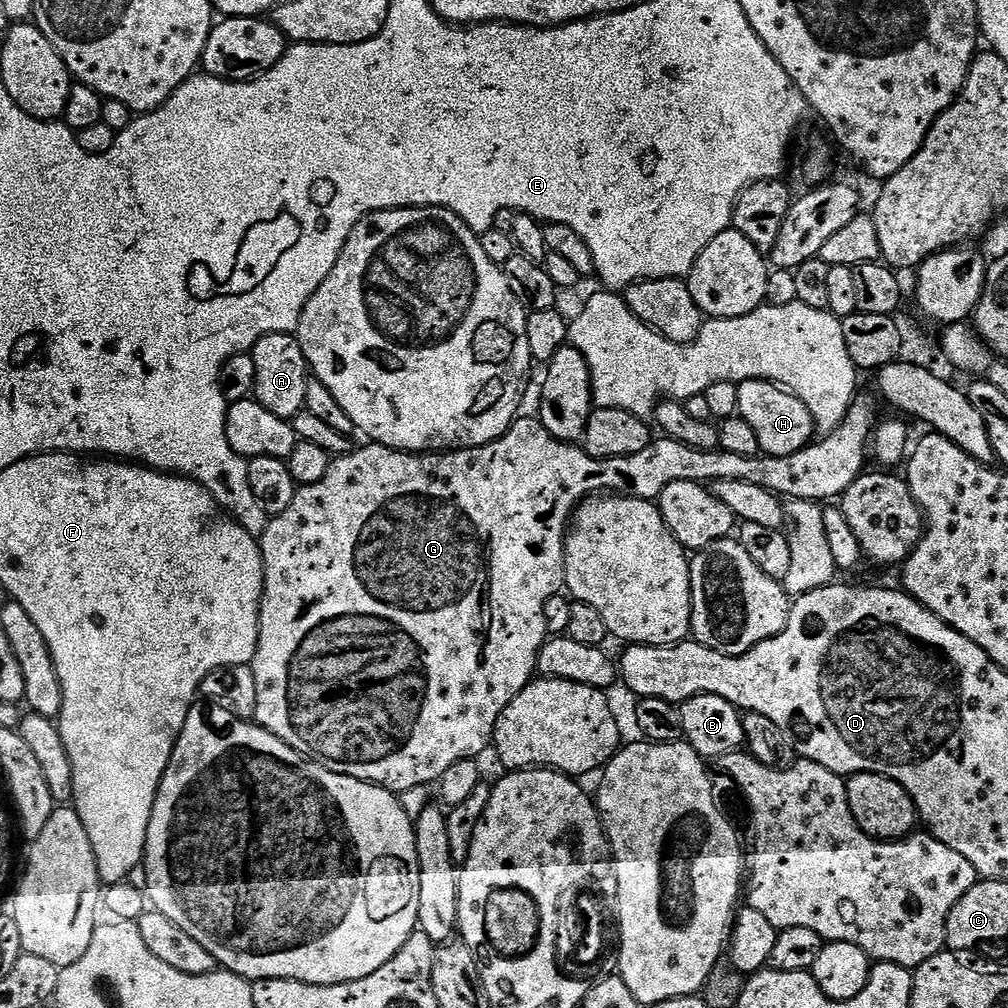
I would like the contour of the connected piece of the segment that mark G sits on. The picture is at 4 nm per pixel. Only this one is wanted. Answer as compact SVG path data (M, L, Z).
M857 398L852 401L842 423L833 432L820 438L824 440L817 439L789 456L743 456L719 450L703 452L677 440L659 438L638 450L638 454L599 460L575 443L554 438L535 415L523 416L513 420L512 425L497 440L477 448L417 454L398 452L384 444L365 443L365 448L357 452L349 450L337 455L329 463L320 482L297 487L294 502L269 519L264 535L258 540L264 559L264 597L260 599L260 633L256 657L250 665L258 686L255 723L270 730L296 752L303 752L322 767L343 776L365 780L368 784L377 784L387 792L403 794L423 784L435 785L440 776L446 774L450 766L454 766L454 762L476 760L487 748L489 751L502 710L506 710L506 706L514 702L521 690L532 683L537 671L536 659L540 657L540 649L549 635L543 607L548 599L561 591L564 583L564 533L580 501L593 494L627 494L635 500L656 502L670 482L707 485L709 482L729 480L762 486L768 492L788 500L832 502L835 496L836 499L843 497L844 491L865 471L864 455L869 455L870 441L874 435L872 408L863 398Z

